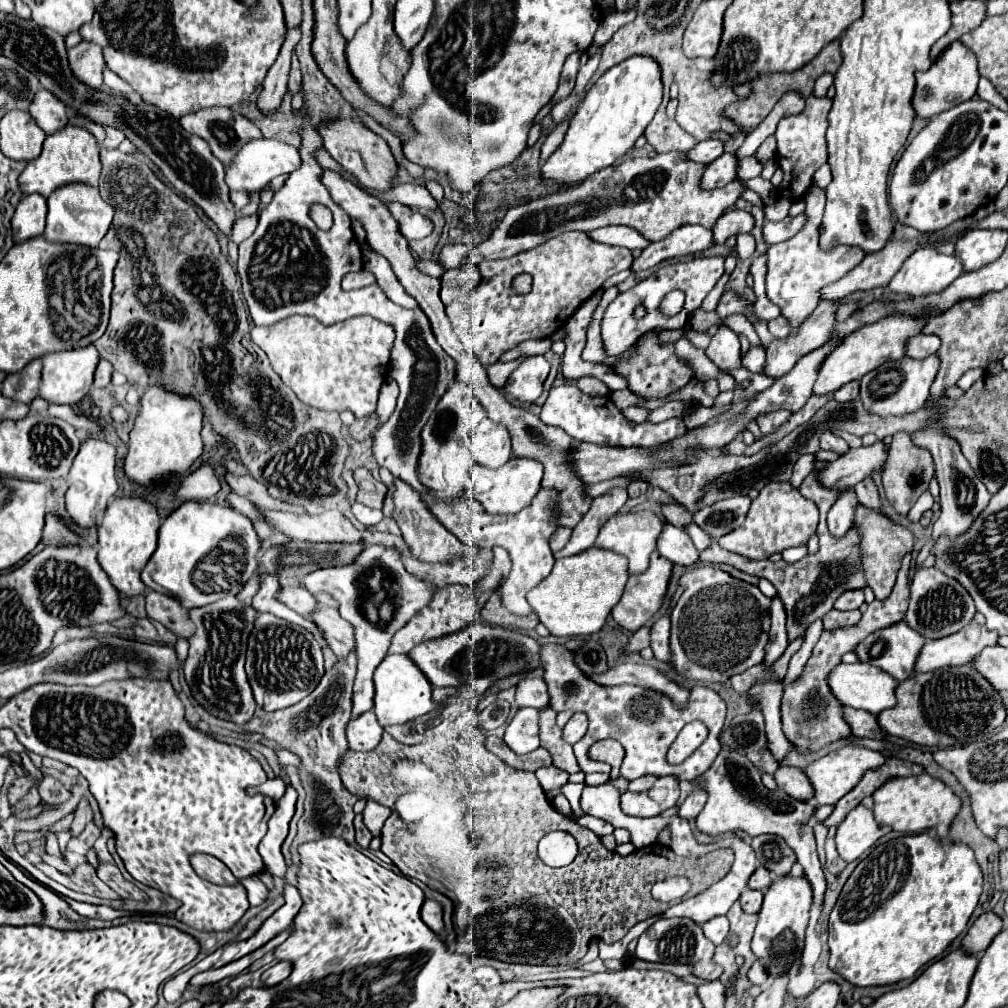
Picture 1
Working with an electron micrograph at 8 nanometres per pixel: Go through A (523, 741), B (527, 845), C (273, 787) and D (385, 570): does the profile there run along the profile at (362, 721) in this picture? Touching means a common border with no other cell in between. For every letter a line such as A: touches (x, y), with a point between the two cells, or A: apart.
A: apart
B: touches (368, 751)
C: apart
D: touches (361, 714)

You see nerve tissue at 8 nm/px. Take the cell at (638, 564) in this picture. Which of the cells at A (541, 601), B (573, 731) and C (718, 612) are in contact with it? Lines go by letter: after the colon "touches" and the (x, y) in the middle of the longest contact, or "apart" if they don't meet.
A: touches (616, 553)
B: apart
C: apart

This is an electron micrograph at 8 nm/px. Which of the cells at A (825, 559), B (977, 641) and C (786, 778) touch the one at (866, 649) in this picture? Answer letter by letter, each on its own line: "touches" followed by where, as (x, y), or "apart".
A: apart
B: touches (916, 657)
C: apart

